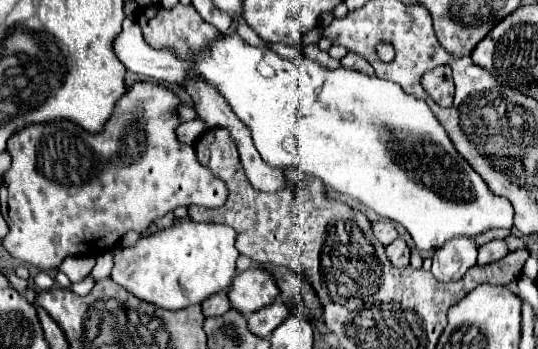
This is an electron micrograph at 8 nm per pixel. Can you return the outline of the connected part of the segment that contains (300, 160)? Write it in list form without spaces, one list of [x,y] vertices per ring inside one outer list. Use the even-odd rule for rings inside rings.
[[[125,18],[123,32],[115,38],[113,48],[129,72],[147,76],[151,80],[155,78],[157,82],[169,86],[185,88],[187,80],[201,76],[227,100],[237,118],[251,130],[257,152],[271,168],[285,170],[303,166],[305,174],[319,178],[327,188],[341,194],[351,194],[351,198],[369,206],[375,214],[403,224],[415,240],[417,250],[435,250],[451,238],[473,238],[491,228],[513,228],[513,206],[509,206],[509,200],[489,194],[489,188],[483,184],[481,176],[465,162],[461,154],[457,154],[445,128],[441,128],[425,100],[405,94],[399,84],[349,68],[329,70],[307,58],[285,60],[265,46],[245,44],[235,32],[213,40],[199,52],[193,50],[191,56],[183,60],[173,52],[173,48],[149,48],[133,18]],[[397,146],[415,152],[417,164],[407,168],[405,162],[395,156]],[[467,192],[471,194],[469,198],[465,198]]]

